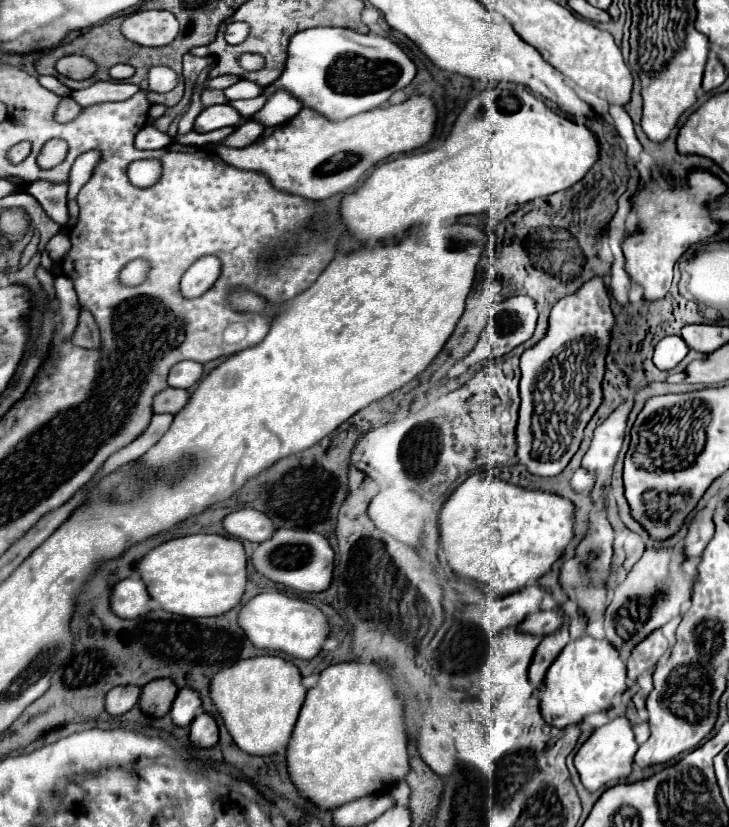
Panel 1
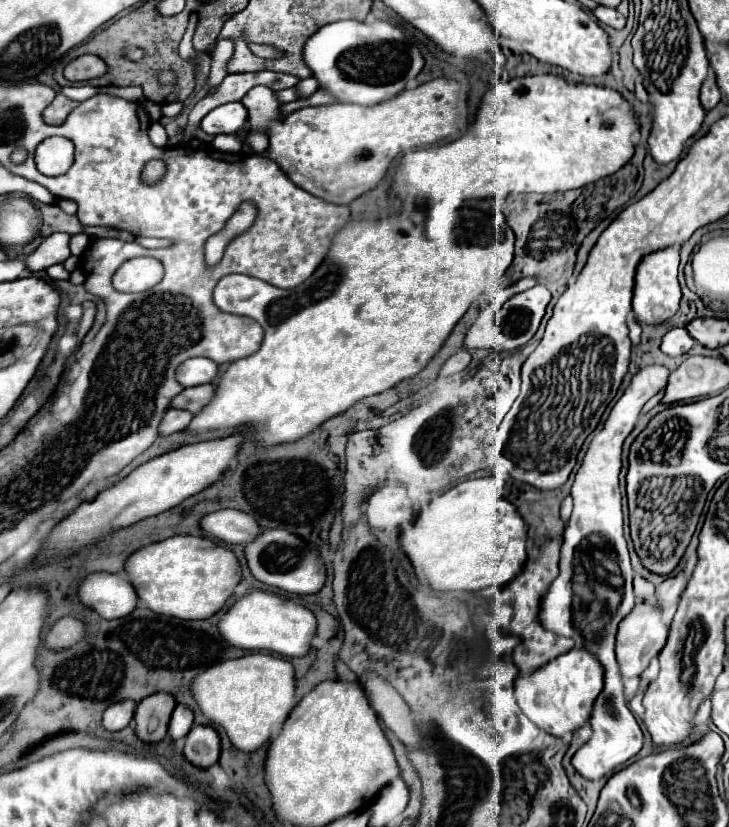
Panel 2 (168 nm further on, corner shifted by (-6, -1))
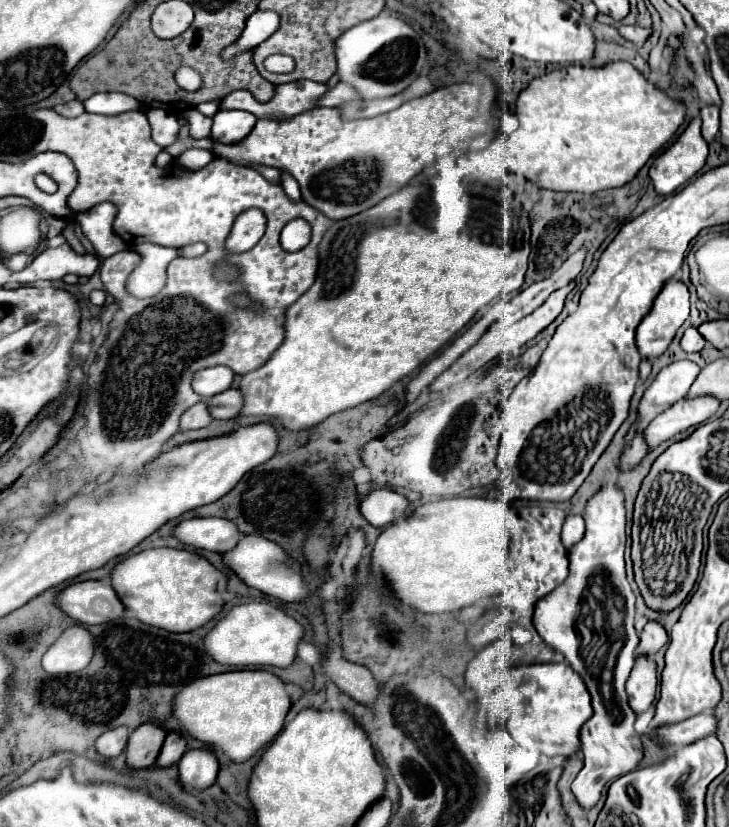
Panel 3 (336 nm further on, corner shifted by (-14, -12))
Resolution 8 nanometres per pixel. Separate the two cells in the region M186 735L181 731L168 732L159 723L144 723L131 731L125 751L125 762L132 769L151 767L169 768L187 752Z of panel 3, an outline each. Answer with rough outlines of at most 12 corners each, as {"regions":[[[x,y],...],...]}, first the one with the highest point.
{"regions":[[[159,723],[131,731],[125,762],[154,767],[169,732]],[[169,732],[155,766],[169,768],[187,752],[186,735]]]}

